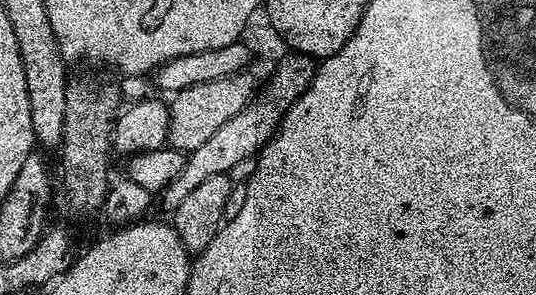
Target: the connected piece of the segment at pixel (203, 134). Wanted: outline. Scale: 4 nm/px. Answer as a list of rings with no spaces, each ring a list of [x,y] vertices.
[[[249,71],[237,72],[228,78],[216,78],[216,82],[200,82],[200,86],[185,88],[173,93],[169,101],[170,110],[170,135],[168,137],[169,147],[178,149],[183,154],[195,152],[228,118],[236,118],[240,110],[249,104],[256,95],[256,84],[250,77]]]

